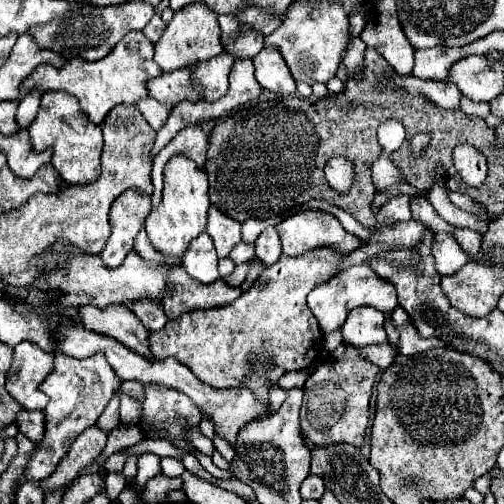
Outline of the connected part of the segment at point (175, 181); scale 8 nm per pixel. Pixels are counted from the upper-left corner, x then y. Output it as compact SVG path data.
M175 155L165 165L165 189L161 205L151 211L149 219L145 219L145 231L153 247L167 257L183 257L191 239L207 227L207 211L209 211L209 183L207 175L187 157Z

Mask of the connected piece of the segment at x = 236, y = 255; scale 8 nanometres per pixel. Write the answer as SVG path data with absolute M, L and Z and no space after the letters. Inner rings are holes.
M241 241L241 243L231 251L229 257L231 257L233 261L249 261L253 255L255 255L255 245Z

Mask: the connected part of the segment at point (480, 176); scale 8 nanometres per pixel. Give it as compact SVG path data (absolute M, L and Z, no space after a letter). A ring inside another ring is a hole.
M471 145L455 147L453 163L467 185L481 186L483 184L487 176L487 160L479 149L475 149Z

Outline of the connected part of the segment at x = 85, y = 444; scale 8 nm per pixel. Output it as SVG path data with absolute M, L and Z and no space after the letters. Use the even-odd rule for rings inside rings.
M89 427L87 431L83 431L83 435L79 435L75 443L71 445L69 455L61 463L59 471L55 471L55 475L51 475L47 481L41 481L43 491L47 493L47 491L53 491L57 487L71 483L85 465L89 465L95 457L99 457L99 453L103 451L107 443L107 437L107 433L101 431L99 427Z

